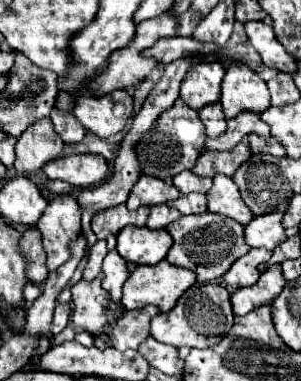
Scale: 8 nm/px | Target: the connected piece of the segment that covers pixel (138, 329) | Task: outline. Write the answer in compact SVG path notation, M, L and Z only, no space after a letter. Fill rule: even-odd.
M121 305L121 309L123 309L123 317L115 323L115 329L107 333L111 339L111 345L119 351L139 349L139 345L149 337L149 321L159 313L159 309L155 305L133 309L133 311Z

